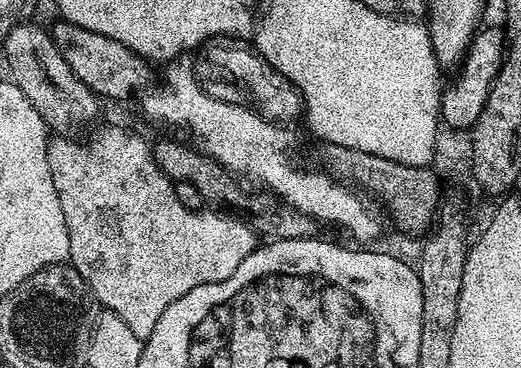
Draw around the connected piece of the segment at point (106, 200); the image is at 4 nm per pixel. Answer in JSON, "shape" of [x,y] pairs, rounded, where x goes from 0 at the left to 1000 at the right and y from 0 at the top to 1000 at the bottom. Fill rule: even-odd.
{"shape":[[[203,342],[198,353],[182,359],[177,386],[142,383],[150,380],[136,380],[127,370],[104,370],[94,378],[92,397],[92,457],[100,467],[100,500],[107,500],[107,533],[115,533],[123,609],[131,620],[132,720],[146,726],[154,750],[161,750],[169,783],[180,799],[180,818],[188,823],[190,834],[223,848],[223,859],[230,859],[230,870],[238,870],[238,880],[265,918],[278,924],[292,913],[292,891],[299,891],[299,880],[307,870],[307,859],[315,859],[322,826],[345,815],[345,804],[369,793],[369,783],[376,783],[384,772],[415,772],[422,761],[438,761],[438,750],[445,750],[445,739],[453,739],[453,728],[461,728],[461,717],[489,679],[491,639],[478,611],[455,587],[443,587],[440,579],[420,576],[409,565],[370,571],[345,554],[345,543],[338,543],[334,495],[321,484],[315,465],[299,446],[290,389],[286,383],[280,389],[269,367],[255,364],[253,356],[240,353],[234,342]]]}

